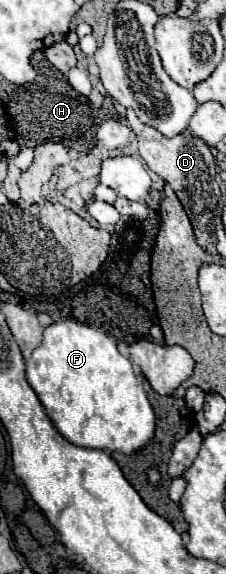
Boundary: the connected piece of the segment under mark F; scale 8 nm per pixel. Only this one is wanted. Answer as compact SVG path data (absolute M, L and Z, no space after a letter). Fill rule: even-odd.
M72 317L47 326L43 342L27 360L27 382L39 396L61 436L77 446L133 454L153 438L155 414L147 394L139 384L131 362L117 350L113 337L100 328L87 326Z

